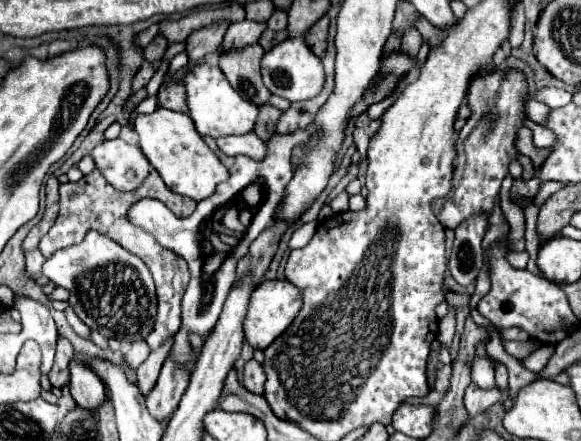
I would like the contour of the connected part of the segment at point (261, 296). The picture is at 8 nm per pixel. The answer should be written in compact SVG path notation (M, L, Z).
M264 280L252 290L248 314L244 318L244 338L252 348L266 350L288 328L288 324L292 324L300 308L302 294L294 284L290 284L288 280Z

